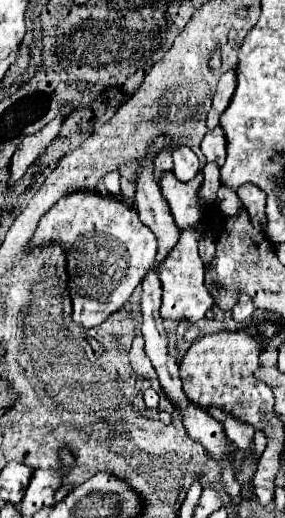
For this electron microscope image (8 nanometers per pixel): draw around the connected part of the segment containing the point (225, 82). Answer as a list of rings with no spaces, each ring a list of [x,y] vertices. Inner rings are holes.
[[[230,69],[230,71],[222,73],[222,77],[218,81],[218,91],[212,101],[212,111],[208,113],[208,129],[212,129],[214,123],[220,121],[220,115],[226,111],[226,105],[232,99],[234,89],[236,89],[236,71]]]

